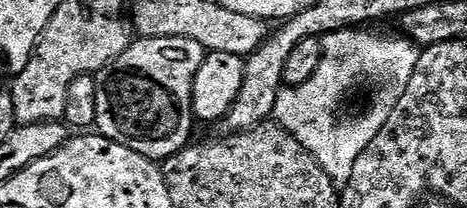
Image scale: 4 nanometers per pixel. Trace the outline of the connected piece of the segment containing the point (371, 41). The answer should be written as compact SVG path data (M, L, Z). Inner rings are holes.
M348 29L322 36L323 56L321 65L317 65L317 73L313 73L305 85L284 86L275 102L274 122L297 137L337 185L346 185L357 157L369 141L381 133L385 121L389 121L419 60L420 48L410 39L399 33L378 35L371 30L375 29ZM366 79L375 90L367 103L367 112L364 115L342 115L347 94Z

